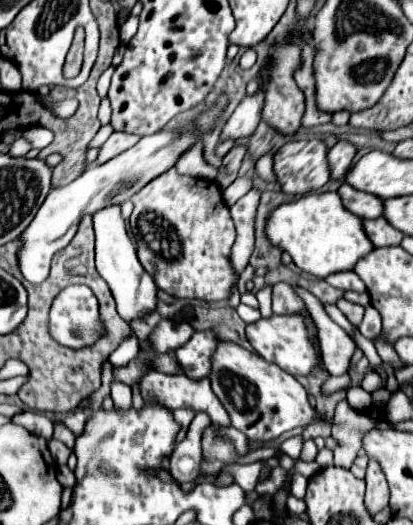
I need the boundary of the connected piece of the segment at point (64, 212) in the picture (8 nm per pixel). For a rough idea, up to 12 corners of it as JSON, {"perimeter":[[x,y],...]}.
{"perimeter":[[158,131],[52,189],[18,237],[20,273],[46,281],[84,213],[128,201],[198,137]]}

